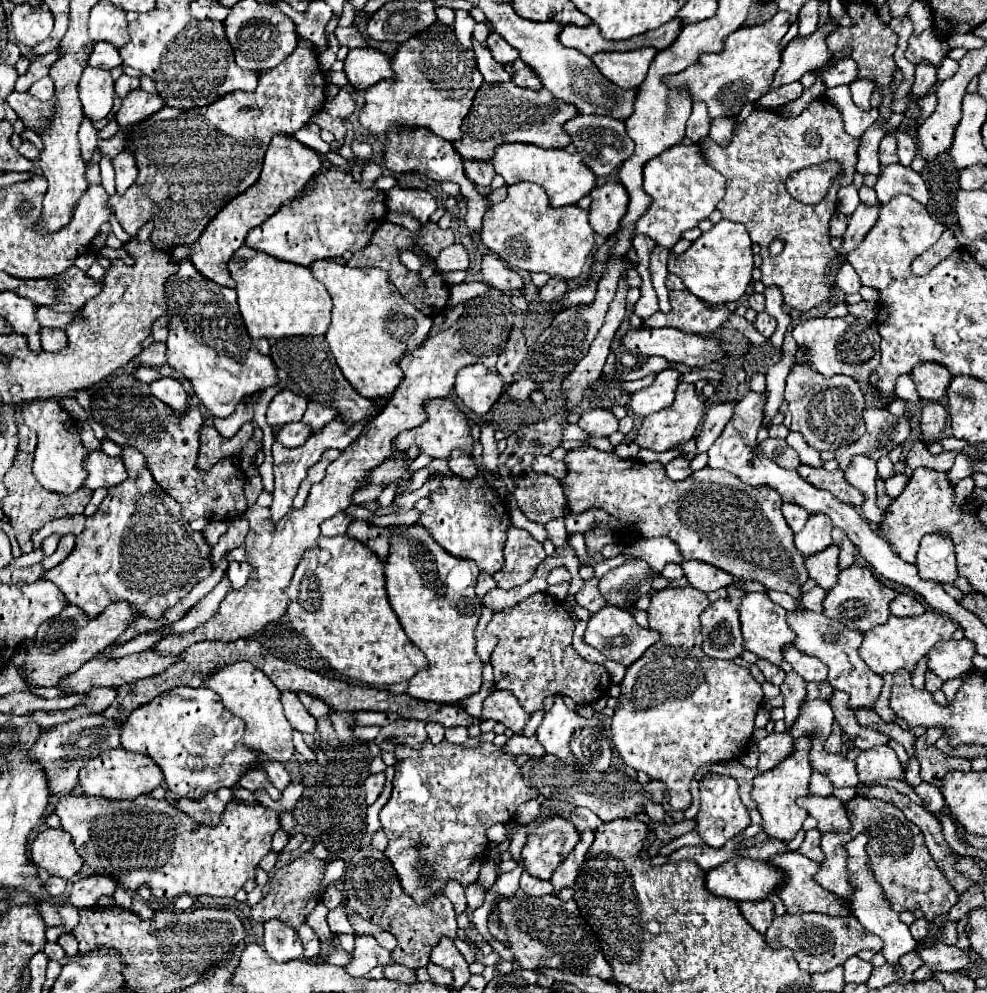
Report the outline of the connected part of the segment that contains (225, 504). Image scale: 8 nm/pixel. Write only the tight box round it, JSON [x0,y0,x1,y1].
[91,361,247,523]

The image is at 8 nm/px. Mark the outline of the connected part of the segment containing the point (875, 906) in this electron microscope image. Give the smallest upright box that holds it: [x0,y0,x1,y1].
[845,831,917,965]

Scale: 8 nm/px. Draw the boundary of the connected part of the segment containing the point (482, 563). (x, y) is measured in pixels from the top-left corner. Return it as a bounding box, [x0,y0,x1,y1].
[419,425,511,573]

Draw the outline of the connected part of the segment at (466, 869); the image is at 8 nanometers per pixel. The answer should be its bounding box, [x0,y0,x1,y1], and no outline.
[381,741,537,903]

